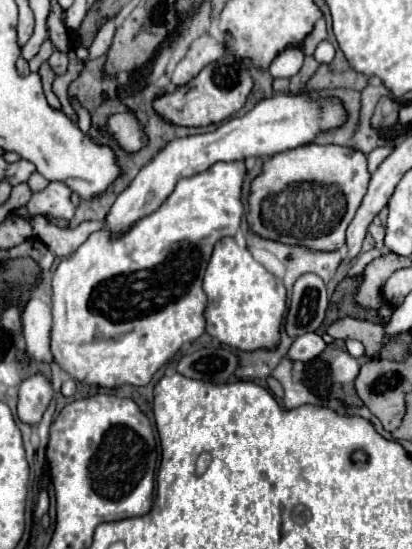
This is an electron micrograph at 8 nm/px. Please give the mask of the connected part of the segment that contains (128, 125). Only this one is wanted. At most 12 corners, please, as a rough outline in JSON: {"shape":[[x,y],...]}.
{"shape":[[133,114],[111,116],[105,130],[129,154],[147,146]]}

